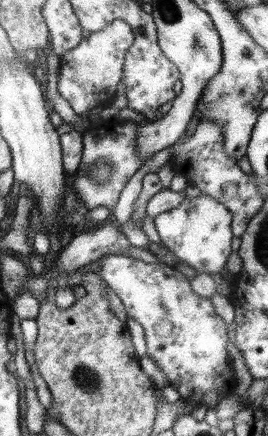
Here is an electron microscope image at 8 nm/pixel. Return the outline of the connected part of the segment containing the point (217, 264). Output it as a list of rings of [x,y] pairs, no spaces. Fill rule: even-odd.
[[[204,194],[196,198],[185,196],[176,208],[162,212],[154,219],[161,243],[169,248],[183,269],[190,273],[216,274],[226,267],[231,253],[233,218],[231,212],[215,198]]]

